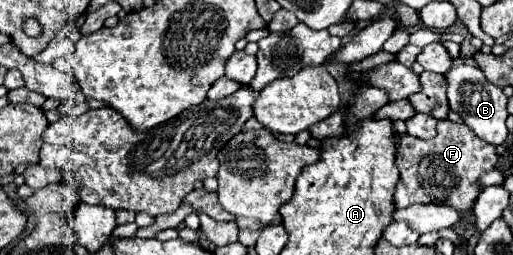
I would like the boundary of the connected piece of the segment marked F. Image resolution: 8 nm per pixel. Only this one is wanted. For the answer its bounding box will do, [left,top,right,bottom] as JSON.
[394,120,496,216]

